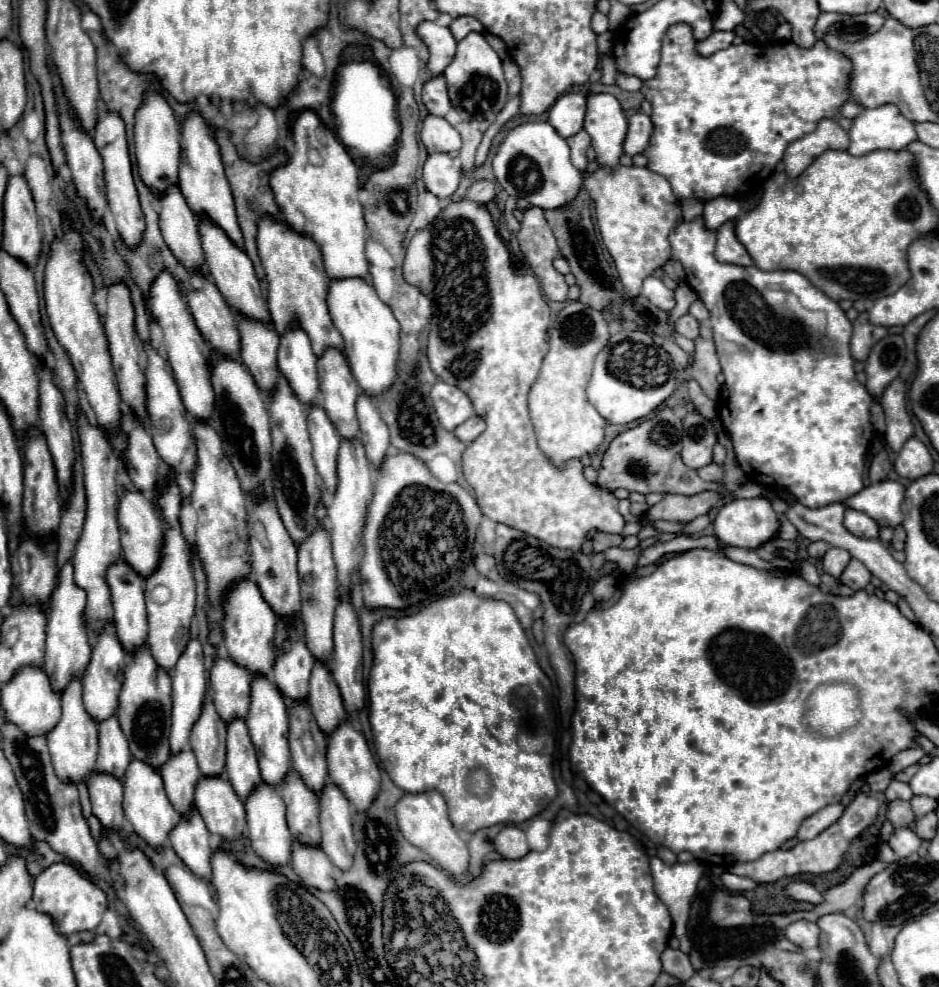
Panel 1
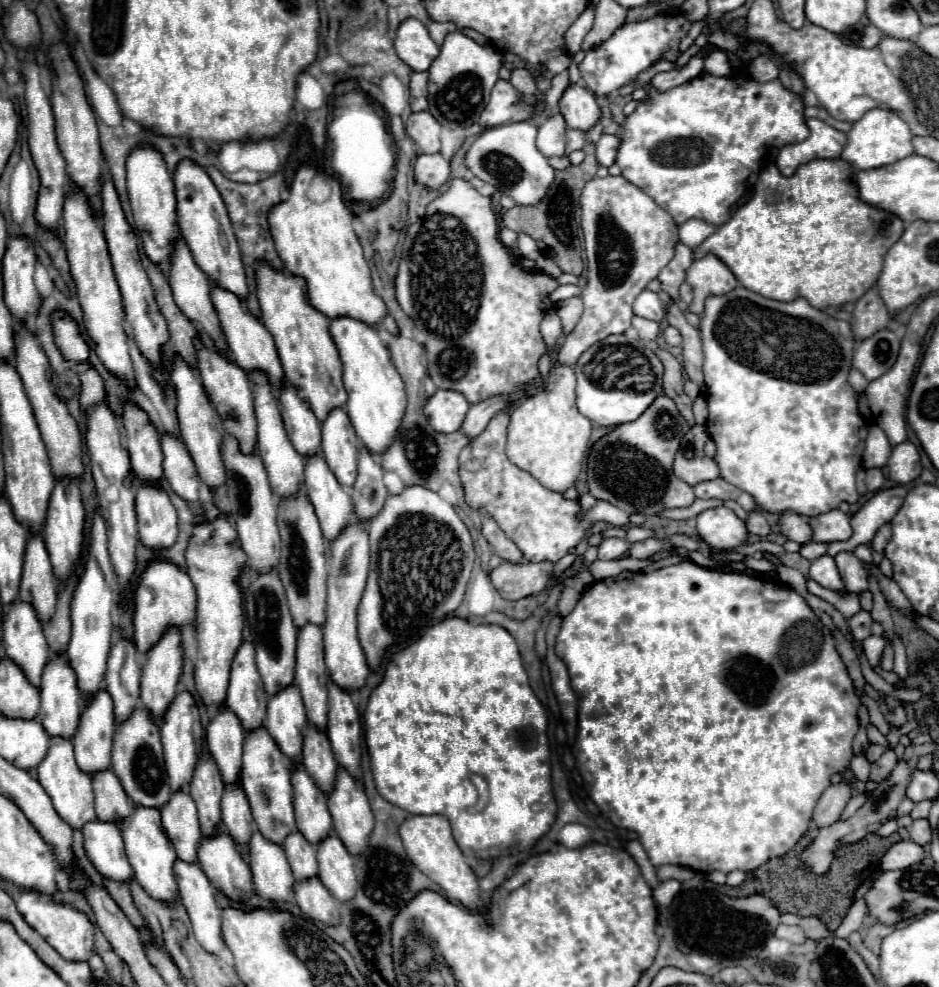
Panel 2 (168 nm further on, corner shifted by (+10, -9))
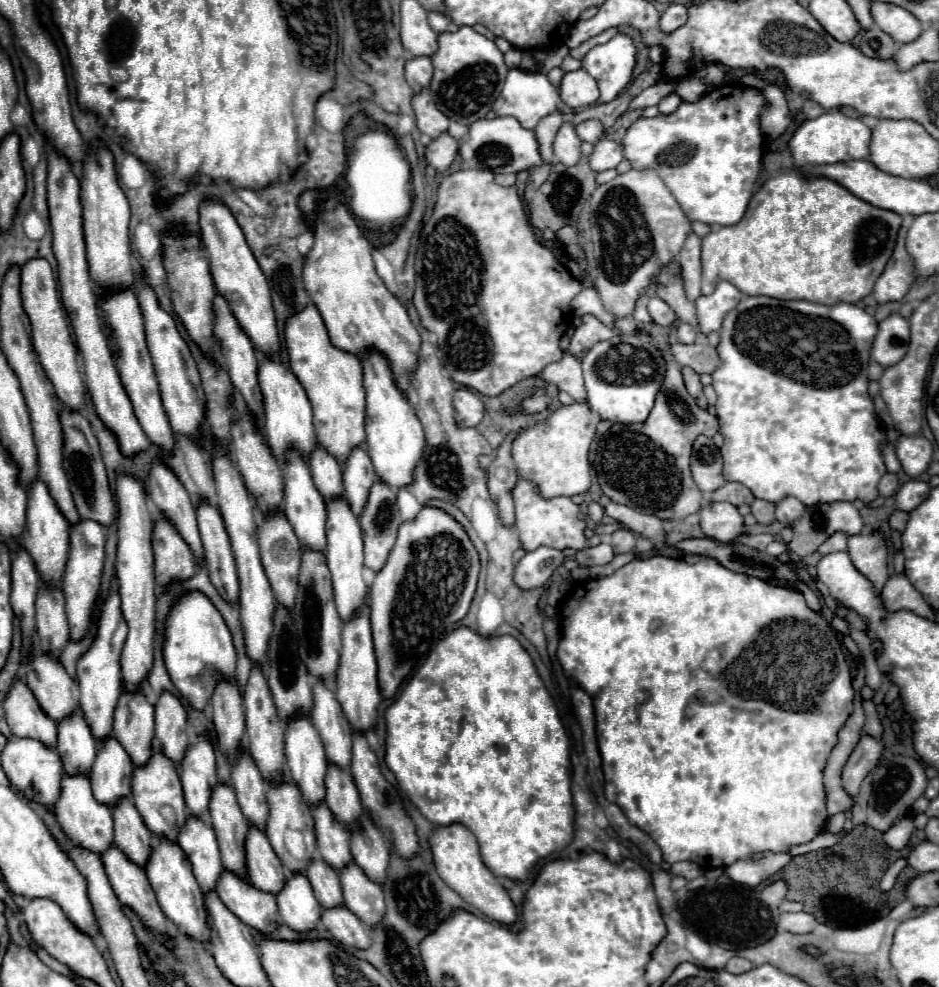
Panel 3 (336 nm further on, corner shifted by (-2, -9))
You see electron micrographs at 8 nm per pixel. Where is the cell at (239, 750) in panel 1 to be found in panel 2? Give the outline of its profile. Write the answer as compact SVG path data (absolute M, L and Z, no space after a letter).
M238 782L226 784L224 786L224 796L222 796L222 824L234 838L238 838L238 846L246 850L246 838L256 830L252 810L248 804L248 798Z

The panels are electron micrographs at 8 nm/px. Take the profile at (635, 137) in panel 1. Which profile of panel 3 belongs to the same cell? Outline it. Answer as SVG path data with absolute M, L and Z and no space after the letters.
M602 138L594 144L594 152L590 154L588 160L590 160L590 168L594 172L602 172L608 168L616 168L622 158L624 158L622 146L610 138Z

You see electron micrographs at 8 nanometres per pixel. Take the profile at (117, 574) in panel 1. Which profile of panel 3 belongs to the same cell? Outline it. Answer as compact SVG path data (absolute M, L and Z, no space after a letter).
M142 690L122 692L114 714L112 734L130 754L136 768L150 760L154 740L154 708L146 702Z

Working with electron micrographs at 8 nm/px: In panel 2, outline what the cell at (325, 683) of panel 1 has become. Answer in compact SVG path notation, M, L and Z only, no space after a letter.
M308 724L308 730L304 736L302 764L312 774L312 778L316 780L320 790L324 790L324 792L332 790L334 770L338 768L338 764L334 760L332 746L330 746L330 740L326 738L326 732L318 730L312 724Z

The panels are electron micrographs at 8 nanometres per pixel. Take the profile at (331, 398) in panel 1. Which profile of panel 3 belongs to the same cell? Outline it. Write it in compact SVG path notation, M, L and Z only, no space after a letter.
M354 448L344 464L344 498L350 504L350 510L360 516L366 498L370 492L370 486L376 482L376 474L372 468L372 462L364 448Z

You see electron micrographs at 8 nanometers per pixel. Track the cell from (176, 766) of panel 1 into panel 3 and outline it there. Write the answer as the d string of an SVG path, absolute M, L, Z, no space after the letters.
M190 816L178 838L178 846L190 860L202 892L212 892L216 888L220 874L224 872L214 830L208 826L204 818Z

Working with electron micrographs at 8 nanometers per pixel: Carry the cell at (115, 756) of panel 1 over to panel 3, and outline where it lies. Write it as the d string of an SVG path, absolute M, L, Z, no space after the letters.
M122 798L114 808L114 846L126 854L130 862L146 868L150 852L154 848L154 838L146 824L142 822L136 806L130 798Z

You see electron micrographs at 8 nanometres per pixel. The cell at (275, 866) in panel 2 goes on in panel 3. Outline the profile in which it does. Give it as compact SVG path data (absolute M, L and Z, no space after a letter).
M290 874L284 890L276 896L276 900L278 900L278 910L280 910L282 922L288 928L292 928L294 932L312 932L318 926L322 906L318 906L318 900L316 900L316 896L312 892L312 886L310 886L310 882L308 882L308 878L304 874Z

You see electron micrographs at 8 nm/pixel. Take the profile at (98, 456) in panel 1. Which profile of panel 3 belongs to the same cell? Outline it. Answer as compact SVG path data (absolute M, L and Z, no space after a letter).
M112 582L112 590L108 600L102 606L102 614L98 620L98 634L92 642L90 650L78 660L78 682L80 682L80 710L90 726L90 732L96 740L104 742L112 734L114 708L122 694L122 670L120 670L120 654L126 640L128 628L120 612L118 602L118 584Z

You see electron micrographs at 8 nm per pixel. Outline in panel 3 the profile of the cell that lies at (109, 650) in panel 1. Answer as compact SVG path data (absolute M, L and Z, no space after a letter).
M112 736L106 738L98 748L98 756L90 772L94 798L100 804L112 808L118 800L130 796L132 772L134 766L120 742Z

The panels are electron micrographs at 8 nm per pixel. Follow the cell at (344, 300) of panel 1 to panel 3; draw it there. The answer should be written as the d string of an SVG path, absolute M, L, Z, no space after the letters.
M370 352L362 360L364 388L366 388L366 452L374 464L376 476L390 488L404 488L414 482L414 468L424 454L424 430L408 404L406 396L394 384L390 364L382 354Z

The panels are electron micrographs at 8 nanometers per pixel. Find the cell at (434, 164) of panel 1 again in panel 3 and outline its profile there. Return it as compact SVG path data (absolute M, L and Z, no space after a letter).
M448 132L440 134L426 146L426 160L430 166L436 168L436 172L448 170L456 154L458 154L458 142Z

